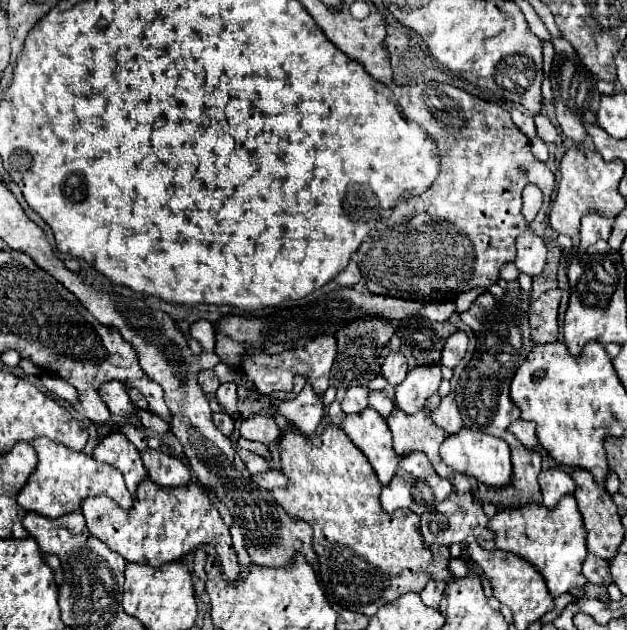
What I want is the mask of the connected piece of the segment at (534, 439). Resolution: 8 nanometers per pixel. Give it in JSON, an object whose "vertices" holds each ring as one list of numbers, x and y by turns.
{"vertices":[[518,420,518,422,512,422,510,424,510,432,526,446,526,448,536,448,540,446,538,442,538,436,536,436,536,426,534,422,526,422,526,420]]}

